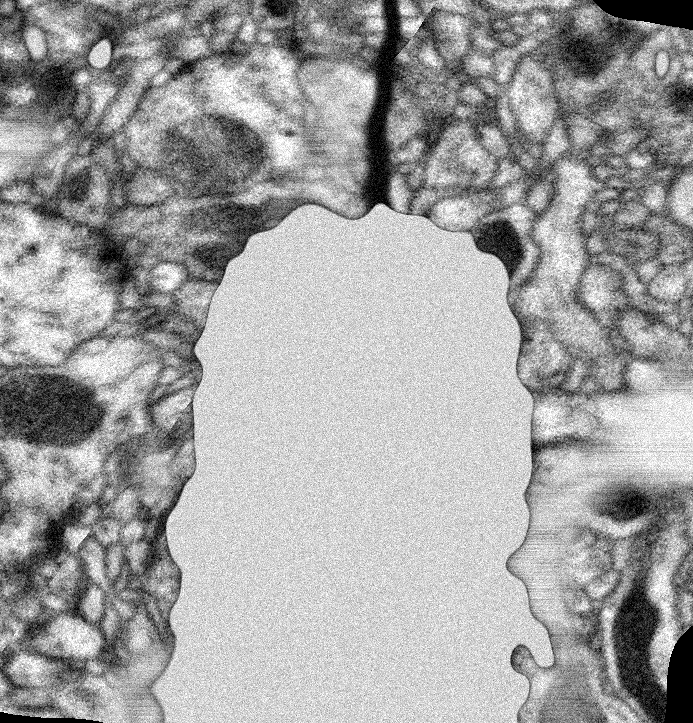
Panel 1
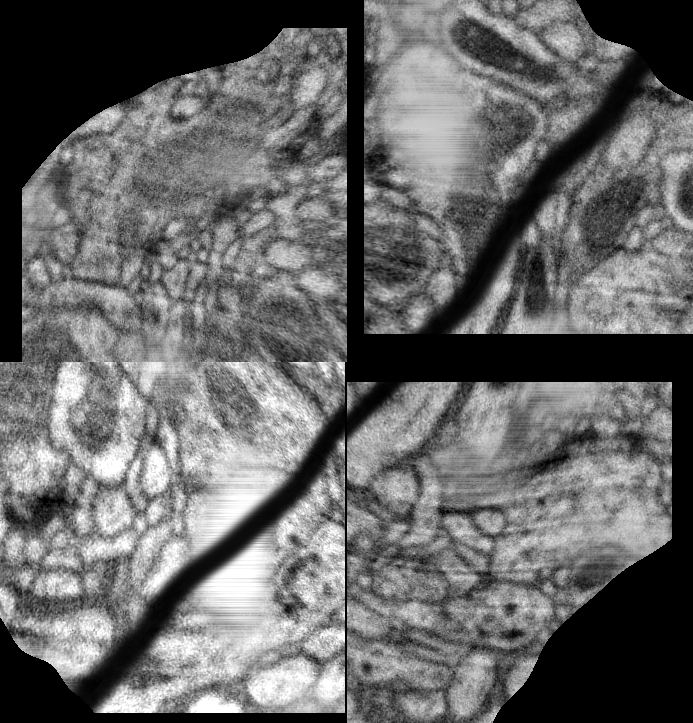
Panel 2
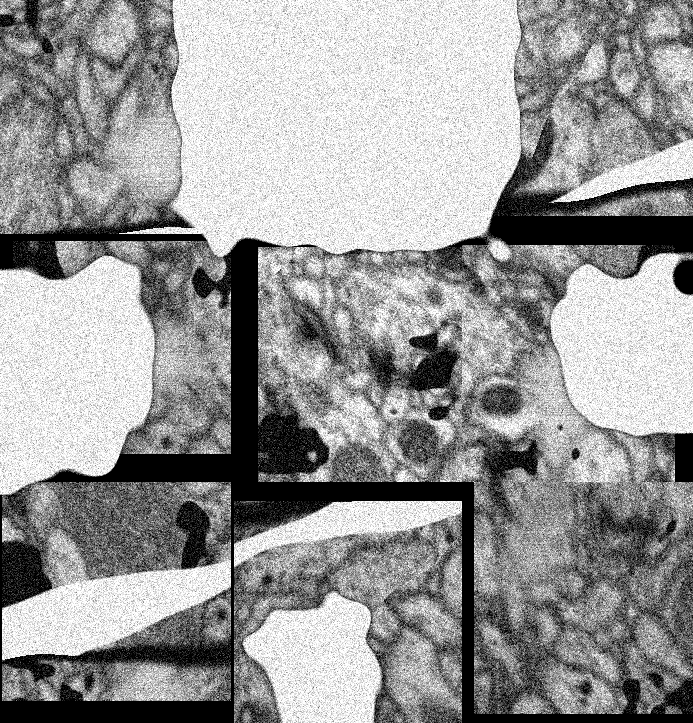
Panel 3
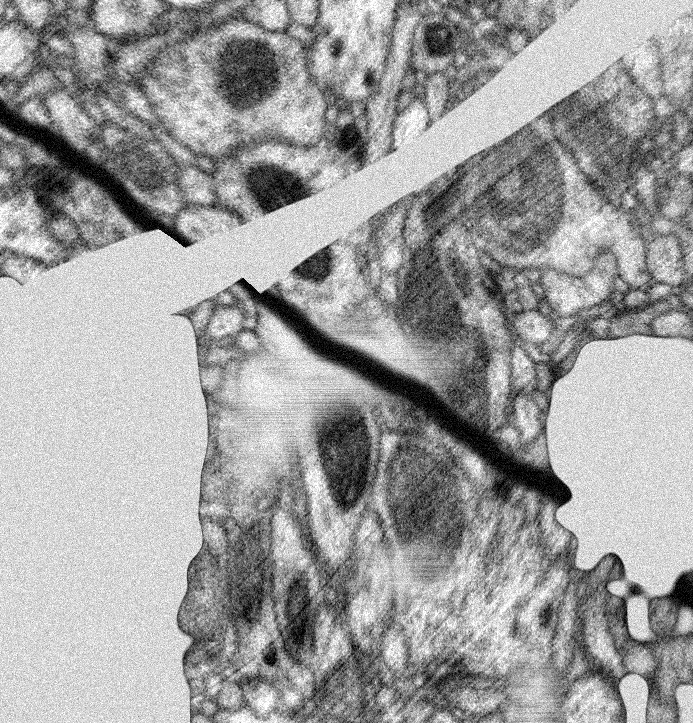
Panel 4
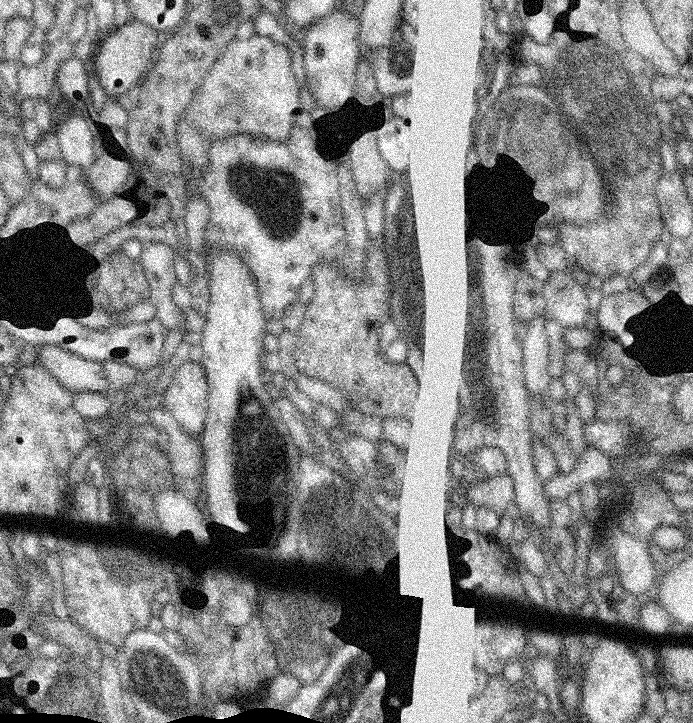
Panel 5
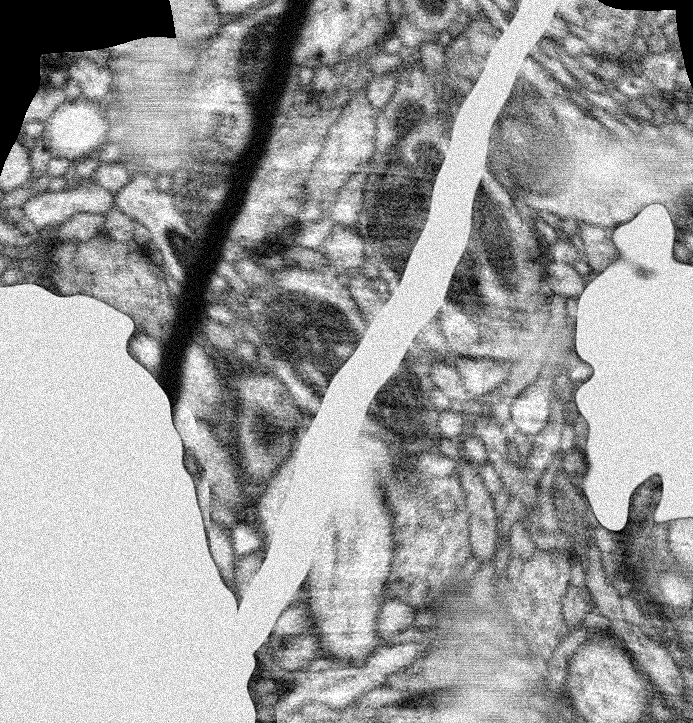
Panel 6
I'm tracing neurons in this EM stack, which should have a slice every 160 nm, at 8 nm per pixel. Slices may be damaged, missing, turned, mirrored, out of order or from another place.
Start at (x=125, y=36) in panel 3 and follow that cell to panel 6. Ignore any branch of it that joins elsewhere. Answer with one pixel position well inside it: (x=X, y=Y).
(x=197, y=19)

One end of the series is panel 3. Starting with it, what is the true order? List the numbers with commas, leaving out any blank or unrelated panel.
3, 2, 5, 4, 6, 1

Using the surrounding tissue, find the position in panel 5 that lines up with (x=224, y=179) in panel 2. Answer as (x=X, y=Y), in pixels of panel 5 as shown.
(x=604, y=459)

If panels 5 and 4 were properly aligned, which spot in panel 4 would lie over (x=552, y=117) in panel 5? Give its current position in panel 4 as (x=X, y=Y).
(x=535, y=148)

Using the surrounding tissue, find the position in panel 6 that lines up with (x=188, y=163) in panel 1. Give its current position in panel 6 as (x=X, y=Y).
(x=505, y=115)

